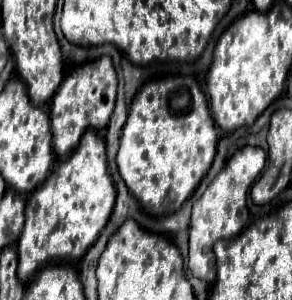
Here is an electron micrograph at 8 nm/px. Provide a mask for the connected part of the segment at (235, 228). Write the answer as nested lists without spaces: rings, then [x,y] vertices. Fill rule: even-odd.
[[[244,146],[240,148],[222,168],[222,172],[210,182],[206,192],[198,202],[192,206],[192,216],[190,216],[190,270],[206,280],[208,284],[214,282],[216,278],[216,256],[214,256],[214,244],[218,240],[234,238],[238,236],[244,226],[248,224],[248,208],[246,208],[246,194],[256,176],[262,172],[266,162],[266,154],[262,148],[256,146]]]

